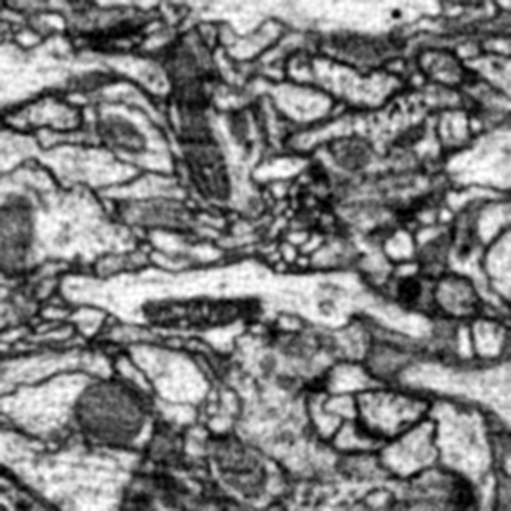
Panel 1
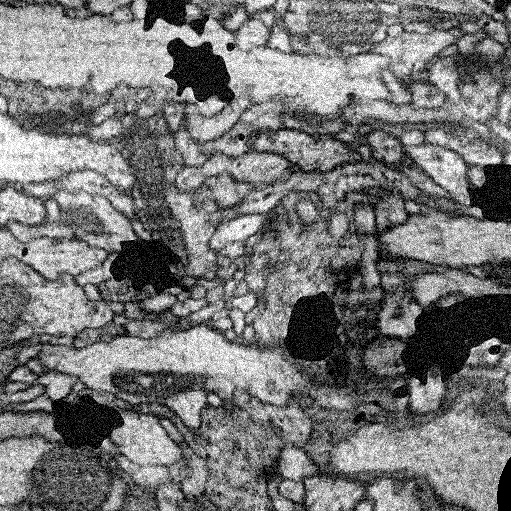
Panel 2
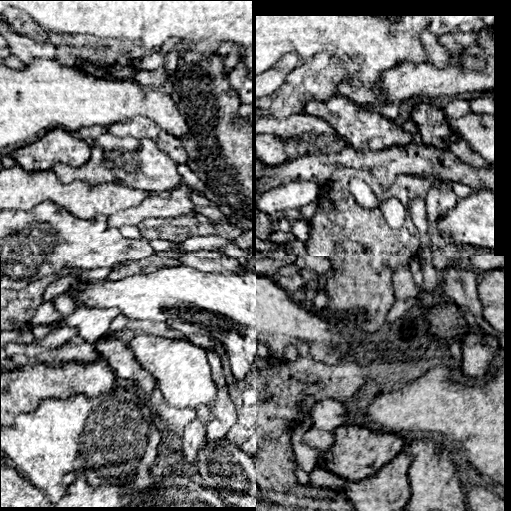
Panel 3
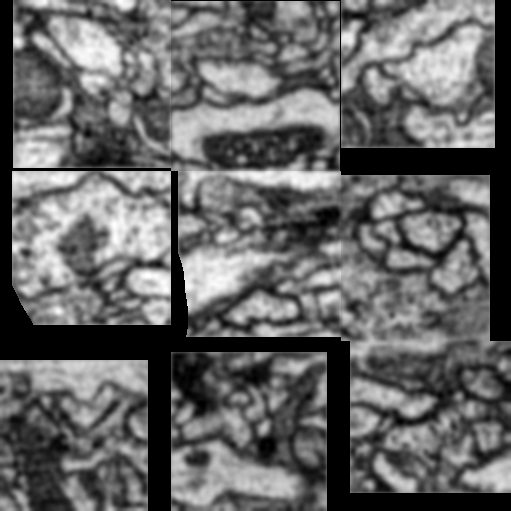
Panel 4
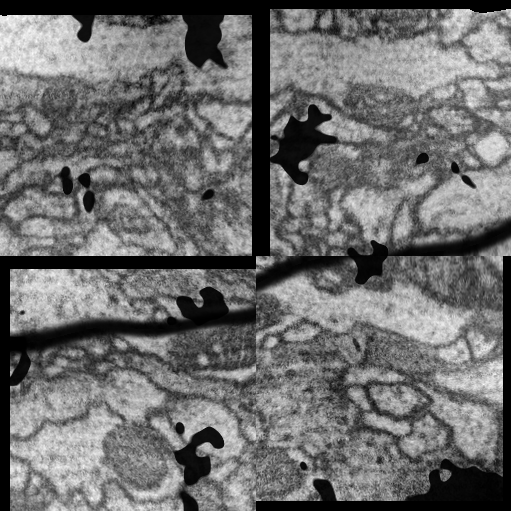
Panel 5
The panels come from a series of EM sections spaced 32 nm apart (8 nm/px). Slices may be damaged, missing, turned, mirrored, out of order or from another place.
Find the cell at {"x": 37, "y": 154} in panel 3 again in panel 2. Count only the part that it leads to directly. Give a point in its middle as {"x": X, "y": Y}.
{"x": 10, "y": 204}

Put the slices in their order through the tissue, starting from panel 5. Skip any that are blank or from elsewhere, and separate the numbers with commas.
5, 4, 1, 2, 3

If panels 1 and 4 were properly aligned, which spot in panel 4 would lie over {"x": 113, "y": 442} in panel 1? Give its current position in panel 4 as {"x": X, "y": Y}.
{"x": 38, "y": 120}

